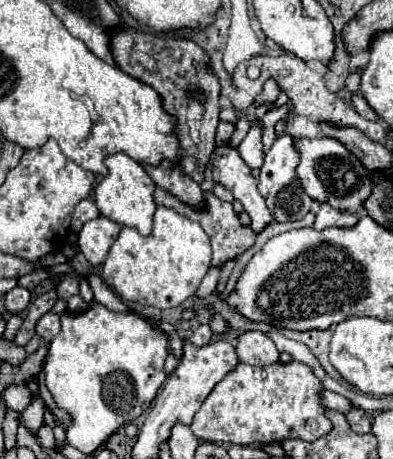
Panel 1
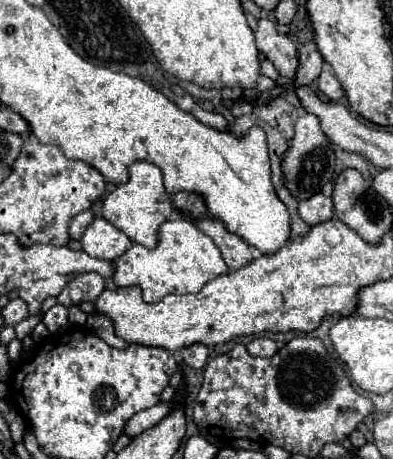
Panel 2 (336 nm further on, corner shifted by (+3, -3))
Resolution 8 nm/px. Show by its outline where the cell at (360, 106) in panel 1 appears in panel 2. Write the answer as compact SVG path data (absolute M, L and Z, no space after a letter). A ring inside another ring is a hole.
M324 64L324 70L322 70L320 78L318 78L318 90L320 90L322 94L326 94L326 96L328 96L330 100L334 100L334 102L344 96L342 86L340 86L340 82L336 80L336 76L330 72L328 64Z

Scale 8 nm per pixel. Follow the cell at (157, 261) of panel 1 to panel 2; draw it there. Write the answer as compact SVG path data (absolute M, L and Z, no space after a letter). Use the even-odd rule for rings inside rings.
M178 218L166 220L160 226L158 246L146 250L140 244L134 244L116 260L114 284L116 286L140 286L146 302L160 302L166 294L188 294L198 292L210 280L228 272L226 262L220 256L220 250L204 232L196 228L194 222Z

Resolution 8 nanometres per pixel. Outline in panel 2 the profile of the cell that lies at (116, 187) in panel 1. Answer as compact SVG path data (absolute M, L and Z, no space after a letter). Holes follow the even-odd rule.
M134 162L130 168L130 180L120 184L112 194L106 196L102 206L102 216L112 222L118 230L128 234L132 242L138 242L146 248L154 248L158 244L158 228L170 218L174 212L170 194L164 190L162 170L150 162Z

